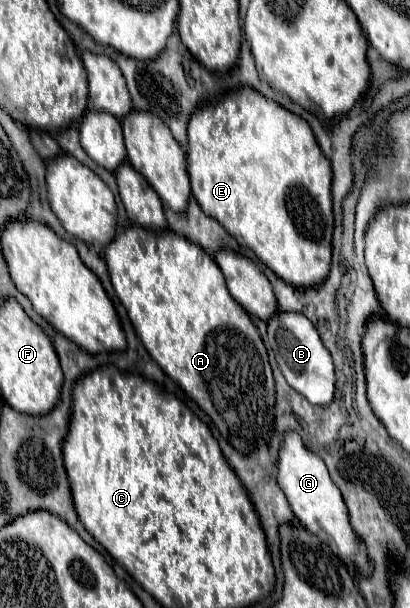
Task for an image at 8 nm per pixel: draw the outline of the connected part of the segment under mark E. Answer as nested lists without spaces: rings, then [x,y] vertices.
[[[241,88],[227,94],[215,108],[207,106],[195,110],[187,136],[191,192],[199,206],[203,206],[203,212],[215,218],[239,242],[239,246],[251,248],[283,282],[295,288],[321,284],[331,268],[331,164],[323,156],[309,124],[277,102],[269,102],[257,90]]]

